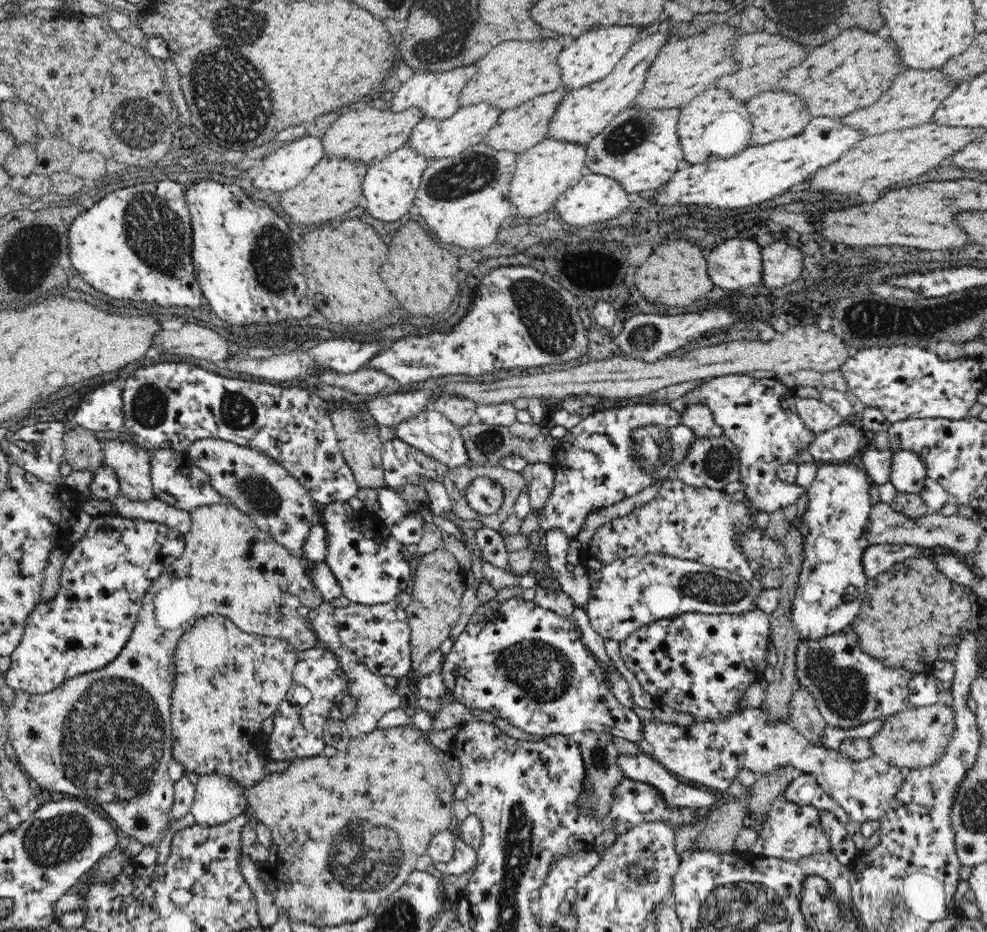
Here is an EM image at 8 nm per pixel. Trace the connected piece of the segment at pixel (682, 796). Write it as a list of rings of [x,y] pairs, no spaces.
[[[639,753],[633,757],[620,755],[618,765],[626,778],[652,785],[669,810],[686,807],[697,809],[704,806],[710,808],[716,800],[705,788],[678,781],[673,773],[648,754]]]

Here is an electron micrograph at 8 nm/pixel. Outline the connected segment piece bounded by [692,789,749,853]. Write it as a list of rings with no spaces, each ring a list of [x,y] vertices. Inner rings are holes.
[[[748,789],[746,792],[747,797],[730,798],[729,803],[711,811],[705,829],[692,846],[694,849],[712,849],[718,853],[734,849],[739,830],[745,826],[742,820],[748,806]]]

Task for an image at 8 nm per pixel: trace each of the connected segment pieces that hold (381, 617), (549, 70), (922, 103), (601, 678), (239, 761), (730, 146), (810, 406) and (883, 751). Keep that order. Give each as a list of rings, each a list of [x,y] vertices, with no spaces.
[[[394,601],[372,606],[351,603],[346,607],[334,607],[333,616],[341,645],[346,650],[352,651],[370,672],[383,678],[399,678],[412,669],[409,621],[405,609]]]
[[[550,38],[544,42],[506,41],[495,46],[478,60],[476,75],[468,82],[458,98],[460,108],[486,103],[502,111],[514,109],[537,97],[561,88],[561,69],[557,63],[560,46]]]
[[[941,70],[902,72],[894,80],[894,84],[878,98],[878,102],[874,102],[872,106],[864,108],[864,110],[856,110],[856,112],[840,118],[840,122],[848,128],[856,128],[864,136],[876,136],[876,134],[884,134],[884,132],[898,130],[898,128],[912,128],[912,126],[928,124],[932,114],[940,106],[940,102],[944,98],[948,98],[948,94],[955,87],[954,83],[950,83],[940,72]]]
[[[520,596],[506,602],[494,602],[492,600],[488,603],[482,603],[475,611],[470,618],[470,622],[464,628],[464,632],[457,637],[446,656],[446,660],[441,664],[441,675],[442,679],[444,679],[446,690],[448,688],[452,689],[456,696],[456,702],[462,703],[470,710],[472,708],[481,708],[482,710],[488,710],[494,716],[507,718],[516,728],[520,728],[520,730],[533,736],[568,735],[577,738],[582,731],[592,729],[592,731],[612,732],[620,738],[631,740],[635,743],[640,743],[644,740],[644,723],[642,723],[640,716],[636,715],[633,709],[626,708],[620,702],[617,702],[609,688],[602,665],[592,652],[587,650],[586,645],[582,642],[581,632],[570,623],[568,618],[553,612],[553,610],[546,610],[538,606],[534,601],[526,602]]]
[[[207,615],[200,618],[193,628],[184,634],[184,637],[180,638],[178,648],[176,648],[176,680],[174,693],[171,697],[171,727],[172,727],[172,756],[176,757],[186,772],[196,772],[199,775],[203,775],[212,771],[216,773],[222,773],[222,775],[230,776],[238,783],[242,783],[244,787],[250,788],[255,785],[265,774],[272,771],[281,771],[286,768],[289,761],[276,762],[272,759],[268,759],[267,752],[267,740],[266,734],[262,730],[262,722],[264,719],[272,716],[273,712],[278,708],[285,699],[290,698],[291,691],[294,687],[293,684],[293,670],[297,662],[297,650],[292,648],[291,644],[288,644],[286,640],[278,640],[274,637],[266,637],[259,635],[252,635],[251,633],[242,632],[239,630],[230,620],[224,616],[219,615]]]
[[[706,90],[696,96],[680,114],[678,120],[678,138],[682,144],[683,157],[688,164],[712,162],[718,158],[732,158],[750,146],[750,120],[742,104],[728,98],[722,90]]]
[[[796,396],[795,407],[802,424],[812,434],[817,435],[843,424],[843,418],[822,400]]]
[[[940,703],[924,707],[906,708],[890,717],[876,736],[870,738],[874,755],[899,769],[918,769],[936,764],[936,761],[946,752],[948,744],[954,736],[956,728],[956,713],[954,707]]]

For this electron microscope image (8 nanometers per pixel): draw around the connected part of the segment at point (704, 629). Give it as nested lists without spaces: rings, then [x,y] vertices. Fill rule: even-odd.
[[[759,608],[740,615],[685,612],[680,617],[656,620],[638,628],[619,642],[619,653],[624,666],[636,675],[656,705],[689,712],[697,716],[698,721],[707,721],[726,718],[738,712],[735,704],[742,692],[763,678],[764,669],[769,665],[766,656],[772,636],[771,616]]]

